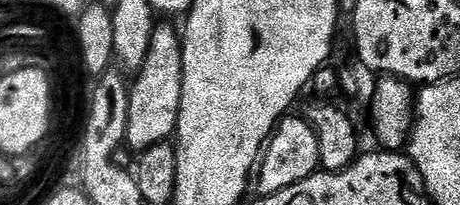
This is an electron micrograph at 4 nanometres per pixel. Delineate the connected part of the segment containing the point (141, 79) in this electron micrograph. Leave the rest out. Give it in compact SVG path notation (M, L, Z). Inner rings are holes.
M161 22L154 29L150 37L150 49L146 49L146 61L142 61L139 71L135 72L128 92L128 128L126 129L126 143L133 152L139 153L150 149L150 145L171 140L176 133L178 113L182 105L182 53L184 44L179 30L171 27L171 22Z

